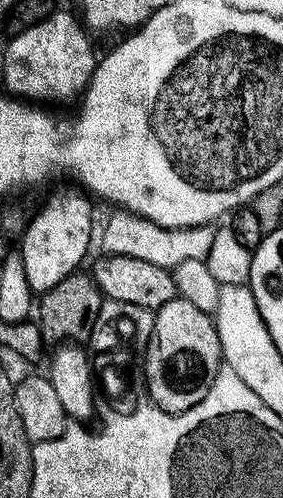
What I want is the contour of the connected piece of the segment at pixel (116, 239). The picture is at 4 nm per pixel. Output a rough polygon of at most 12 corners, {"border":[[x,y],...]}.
{"border":[[120,208],[98,242],[174,268],[207,259],[215,225],[171,230]]}

